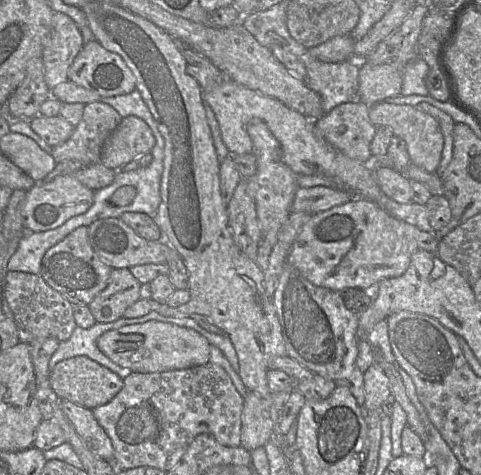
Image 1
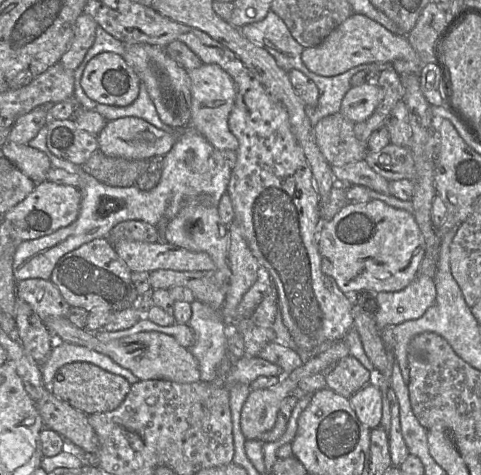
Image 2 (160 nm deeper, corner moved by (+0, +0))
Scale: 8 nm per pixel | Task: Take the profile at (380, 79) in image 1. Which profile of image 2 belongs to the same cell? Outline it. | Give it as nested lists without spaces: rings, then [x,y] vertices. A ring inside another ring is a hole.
[[[374,82],[351,87],[345,94],[340,113],[354,124],[365,122],[381,101],[381,89]]]

